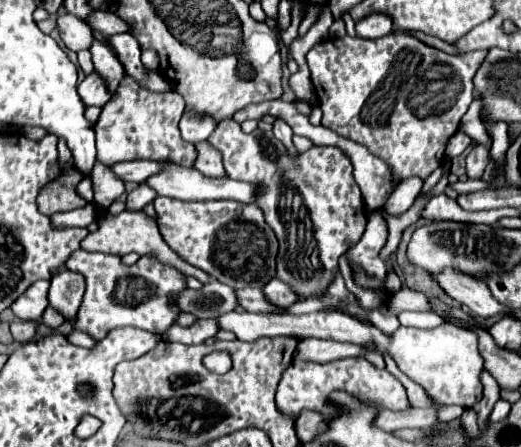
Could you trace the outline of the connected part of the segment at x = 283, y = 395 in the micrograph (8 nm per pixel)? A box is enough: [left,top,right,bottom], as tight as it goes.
[277,357,409,415]

